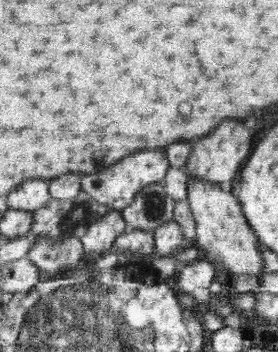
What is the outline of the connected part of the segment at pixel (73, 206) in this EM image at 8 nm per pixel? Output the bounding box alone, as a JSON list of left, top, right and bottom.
[27,191,110,242]

